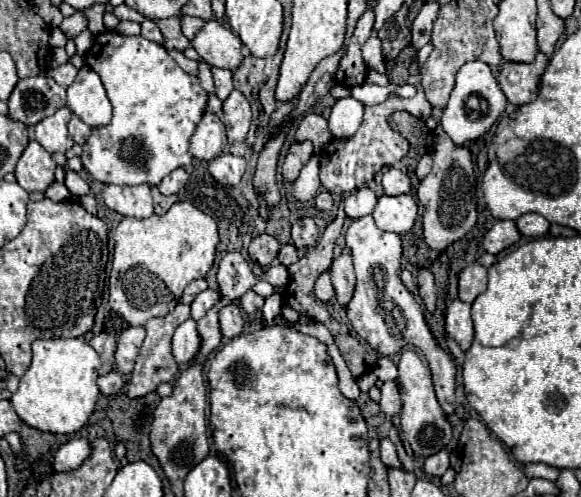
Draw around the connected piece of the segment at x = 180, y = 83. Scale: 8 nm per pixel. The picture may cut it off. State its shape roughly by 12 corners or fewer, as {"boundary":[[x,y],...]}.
{"boundary":[[104,30],[84,54],[114,108],[80,158],[156,186],[192,162],[208,94],[164,46]]}

